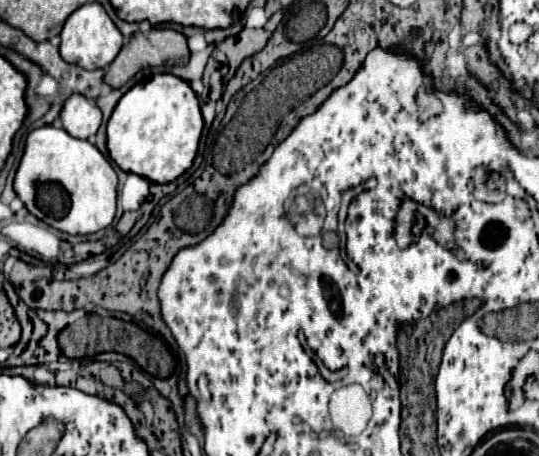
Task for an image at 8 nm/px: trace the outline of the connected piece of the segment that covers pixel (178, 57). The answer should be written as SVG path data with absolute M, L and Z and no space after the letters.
M149 29L147 33L137 33L133 35L131 43L127 43L121 53L117 55L117 59L105 69L105 83L119 89L123 87L135 73L139 73L141 69L149 69L149 67L161 67L165 63L181 63L185 65L189 61L189 47L187 47L187 37L179 31L173 29Z

